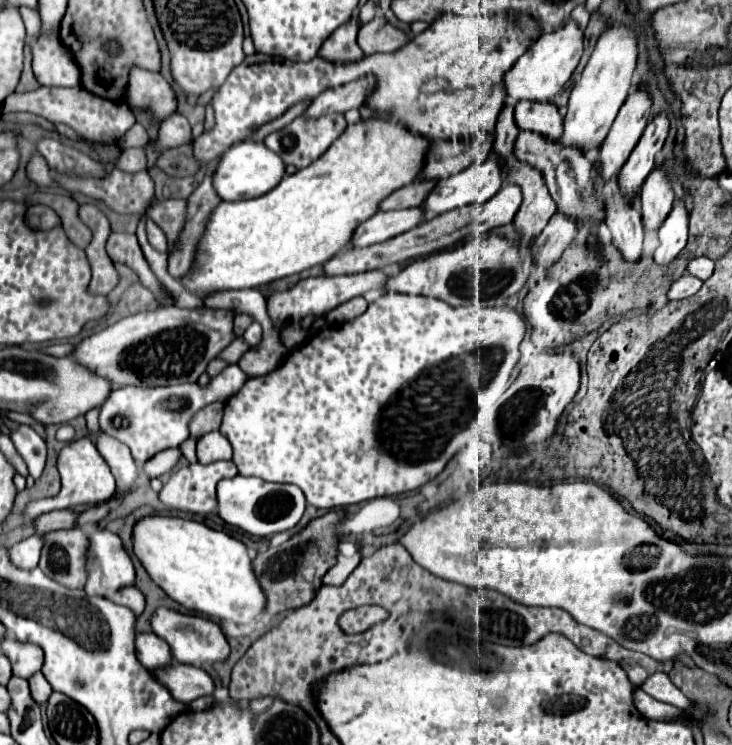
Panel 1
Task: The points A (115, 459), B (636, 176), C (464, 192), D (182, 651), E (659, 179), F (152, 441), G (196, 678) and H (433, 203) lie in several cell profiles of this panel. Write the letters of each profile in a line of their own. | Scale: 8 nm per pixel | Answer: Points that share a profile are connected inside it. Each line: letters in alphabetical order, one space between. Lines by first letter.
A
B
C H
D
E
F
G

